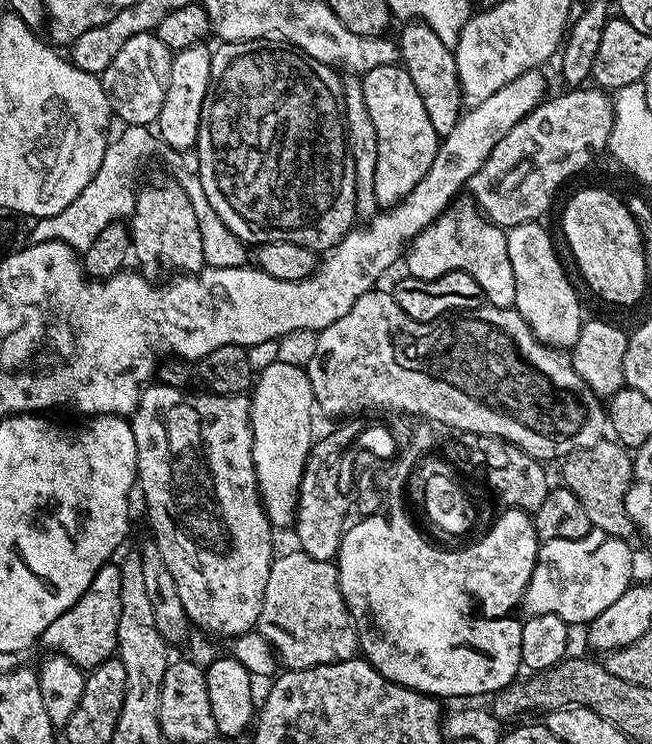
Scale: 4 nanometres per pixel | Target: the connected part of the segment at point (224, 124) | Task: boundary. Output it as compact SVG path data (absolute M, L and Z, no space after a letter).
M251 40L250 42L234 42L233 44L221 43L212 53L212 61L210 62L210 86L208 87L208 93L204 99L204 105L202 106L202 114L200 115L200 129L198 130L198 138L196 139L196 146L194 149L194 166L204 166L204 164L212 164L208 170L214 168L218 180L220 180L220 186L222 190L226 192L226 196L230 198L230 202L240 210L240 212L217 212L218 218L222 220L226 227L228 227L232 233L234 233L237 239L244 242L248 246L259 246L262 244L269 244L270 242L294 242L298 246L306 246L311 248L313 252L317 254L327 253L329 250L336 247L340 243L340 239L352 231L354 225L357 223L356 219L356 207L354 206L354 166L352 161L348 158L348 136L344 132L344 99L342 98L342 84L341 73L335 68L331 68L329 64L323 64L318 62L318 58L310 58L304 52L299 52L296 48L291 48L288 44L282 42L270 42L269 40Z

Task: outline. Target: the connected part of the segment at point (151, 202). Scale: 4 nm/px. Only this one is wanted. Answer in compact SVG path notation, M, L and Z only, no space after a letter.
M168 178L161 184L148 184L141 187L136 193L136 211L130 217L131 255L140 265L139 271L149 278L156 278L163 268L176 268L180 274L195 274L205 267L202 250L202 233L199 230L198 218L194 216L194 206L190 206L190 198L186 190L176 183L175 179Z

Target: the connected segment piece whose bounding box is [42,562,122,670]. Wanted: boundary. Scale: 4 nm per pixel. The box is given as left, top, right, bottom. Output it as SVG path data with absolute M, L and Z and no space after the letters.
M109 562L94 574L94 582L88 584L86 594L74 602L74 606L65 608L61 616L46 626L42 633L42 644L53 653L70 658L78 667L85 670L97 668L102 662L113 659L118 649L118 618L122 614L122 578L120 564Z

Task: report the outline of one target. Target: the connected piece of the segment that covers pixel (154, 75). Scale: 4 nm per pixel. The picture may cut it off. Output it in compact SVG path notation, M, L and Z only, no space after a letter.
M151 32L134 34L118 54L114 54L114 62L106 66L102 74L106 98L115 119L125 125L155 125L160 118L162 102L166 98L166 86L170 82L170 66L172 65L172 49L165 46Z

